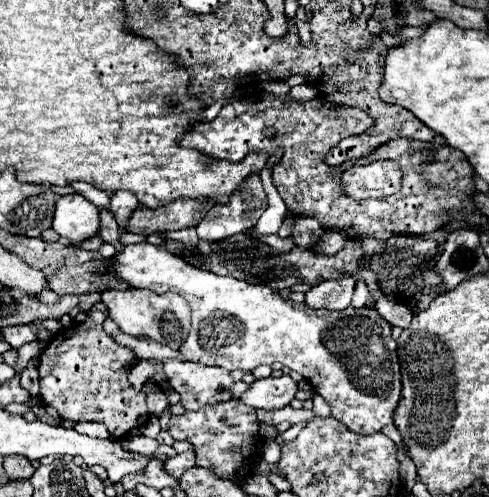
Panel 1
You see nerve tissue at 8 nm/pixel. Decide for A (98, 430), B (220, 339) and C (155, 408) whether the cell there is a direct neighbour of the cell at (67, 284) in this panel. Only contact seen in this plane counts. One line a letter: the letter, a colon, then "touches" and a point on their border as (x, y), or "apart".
A: apart
B: touches (117, 275)
C: apart

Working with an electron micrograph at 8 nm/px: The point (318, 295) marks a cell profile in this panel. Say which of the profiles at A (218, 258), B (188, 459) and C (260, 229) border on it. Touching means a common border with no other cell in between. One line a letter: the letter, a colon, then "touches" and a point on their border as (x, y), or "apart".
A: touches (334, 280)
B: apart
C: apart

